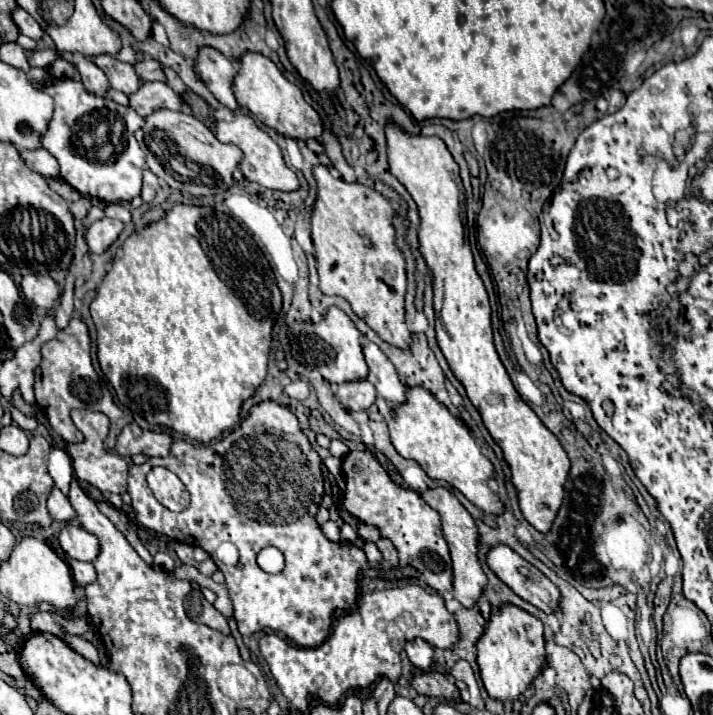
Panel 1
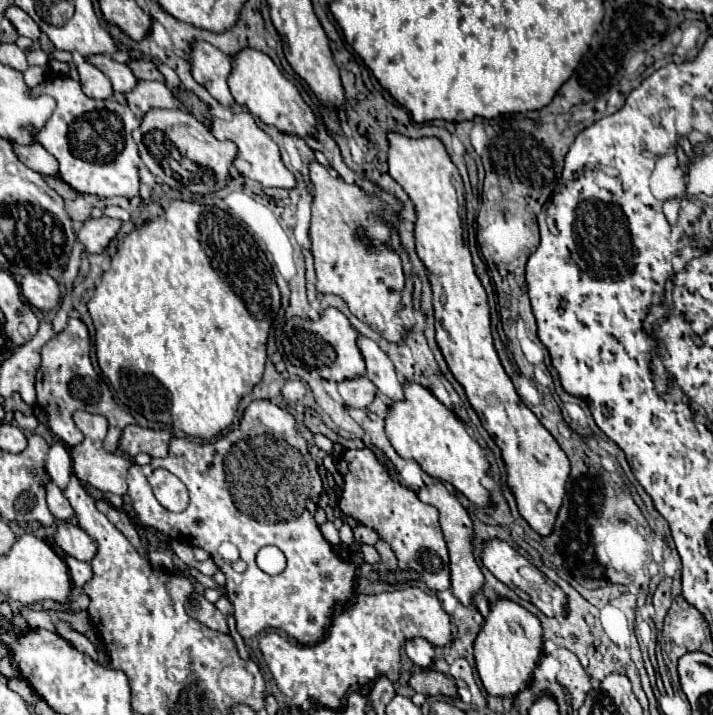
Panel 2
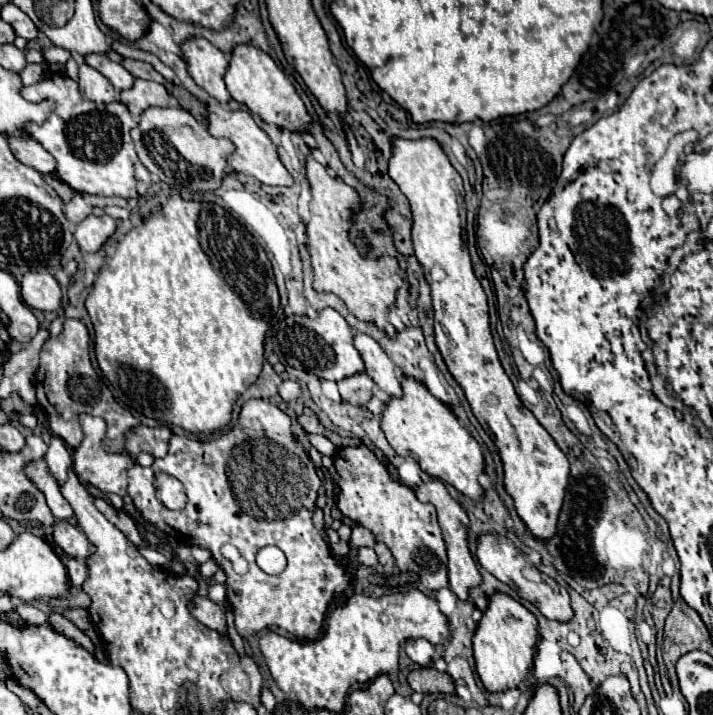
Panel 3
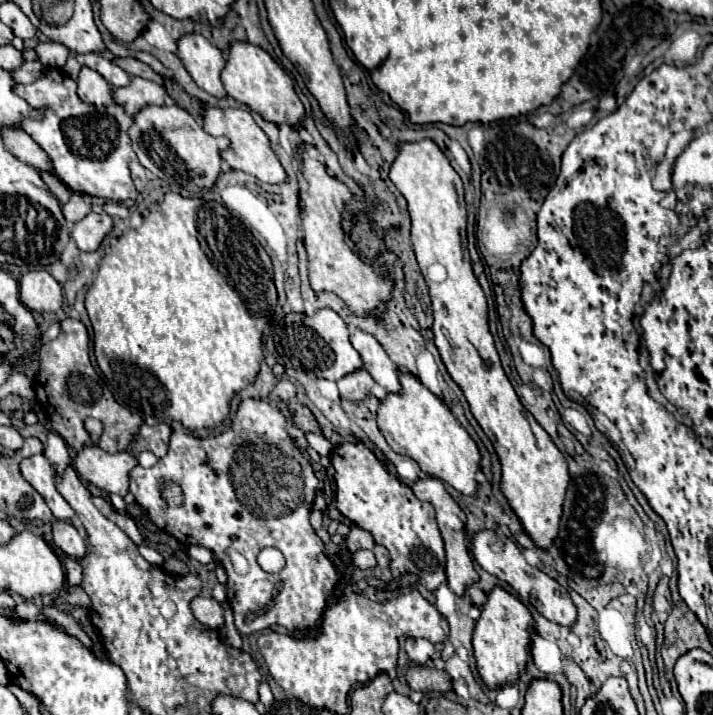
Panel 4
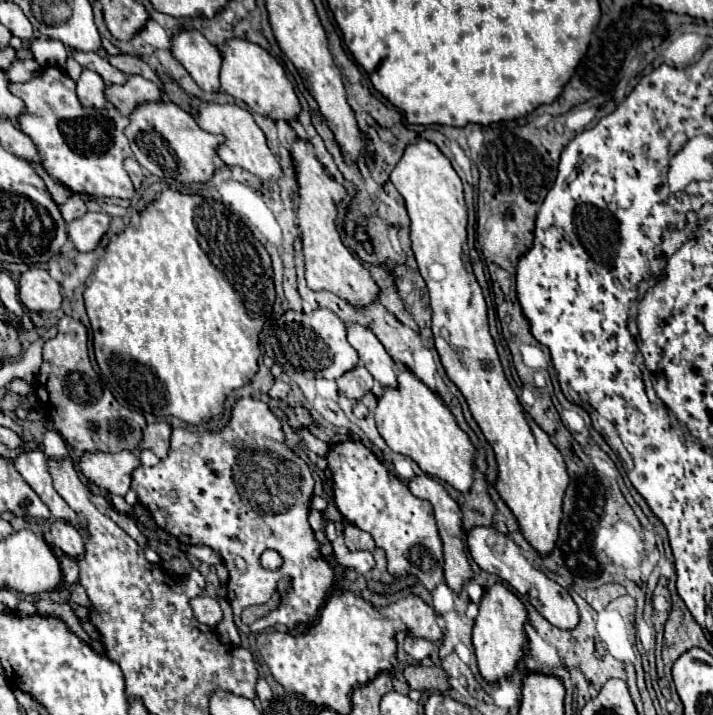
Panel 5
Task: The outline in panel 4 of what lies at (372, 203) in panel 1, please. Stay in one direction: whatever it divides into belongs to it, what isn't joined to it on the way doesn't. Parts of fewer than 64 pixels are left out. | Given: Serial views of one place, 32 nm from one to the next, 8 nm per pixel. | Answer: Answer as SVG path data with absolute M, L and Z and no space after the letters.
M304 146L296 148L298 156L302 158L302 178L308 182L306 190L306 204L300 210L302 220L302 232L304 232L304 248L308 254L308 280L310 288L314 292L334 292L340 296L348 308L358 314L366 316L374 312L382 302L390 296L392 284L380 278L370 264L366 264L356 252L350 250L350 246L344 242L344 232L340 228L340 214L344 202L350 198L350 190L338 182L336 178L328 176L322 162L314 160Z

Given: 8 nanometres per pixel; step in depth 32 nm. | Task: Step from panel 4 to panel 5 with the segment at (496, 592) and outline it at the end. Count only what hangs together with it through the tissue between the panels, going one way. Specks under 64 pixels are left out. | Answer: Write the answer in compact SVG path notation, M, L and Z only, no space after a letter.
M496 582L484 592L482 602L478 606L474 634L472 634L478 668L480 668L480 674L484 680L496 682L498 678L502 678L514 670L516 662L522 658L522 644L526 638L526 634L524 634L526 620L528 620L528 614L526 614L524 604L504 584Z

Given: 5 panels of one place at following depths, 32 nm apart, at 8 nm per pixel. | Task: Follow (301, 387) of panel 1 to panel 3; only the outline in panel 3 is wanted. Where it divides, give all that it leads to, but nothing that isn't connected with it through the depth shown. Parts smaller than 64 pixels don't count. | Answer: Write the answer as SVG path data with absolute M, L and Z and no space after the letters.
M284 380L278 386L278 394L282 396L284 402L290 402L290 400L294 400L294 398L300 396L300 384L298 382L292 382L292 380Z

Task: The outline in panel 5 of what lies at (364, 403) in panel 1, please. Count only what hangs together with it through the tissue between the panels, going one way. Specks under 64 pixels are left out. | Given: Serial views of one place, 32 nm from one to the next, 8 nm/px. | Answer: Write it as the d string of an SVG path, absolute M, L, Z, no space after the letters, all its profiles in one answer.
M358 364L354 366L352 370L348 370L342 378L336 380L338 382L338 390L348 396L348 398L362 398L364 392L372 390L372 384L374 384L374 378L372 374L364 368L364 364Z

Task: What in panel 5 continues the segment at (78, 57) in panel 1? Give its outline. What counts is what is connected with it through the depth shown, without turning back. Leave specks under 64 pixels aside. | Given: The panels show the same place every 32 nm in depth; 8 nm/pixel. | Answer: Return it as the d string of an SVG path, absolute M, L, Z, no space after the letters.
M84 70L78 84L78 100L86 108L106 108L108 102L104 100L104 80L92 72Z

